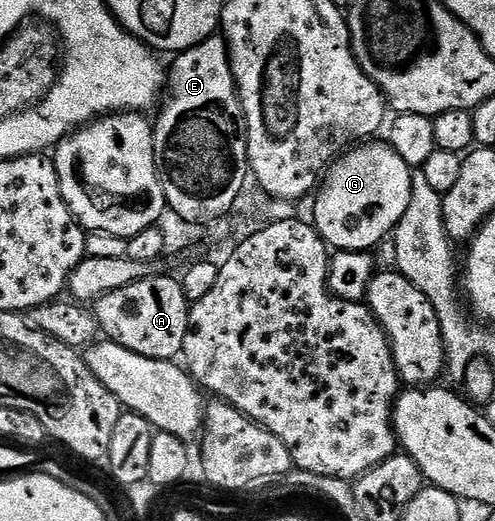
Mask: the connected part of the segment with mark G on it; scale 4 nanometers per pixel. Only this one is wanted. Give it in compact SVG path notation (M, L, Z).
M374 139L369 143L359 144L341 154L331 164L316 196L313 198L315 201L312 224L331 250L347 249L357 253L373 250L373 245L380 244L385 237L387 240L393 234L395 227L398 226L404 215L404 211L408 211L408 199L412 199L416 180L415 174L410 174L413 173L412 166L404 163L404 159L400 159L400 155L389 143L385 140L378 140Z

